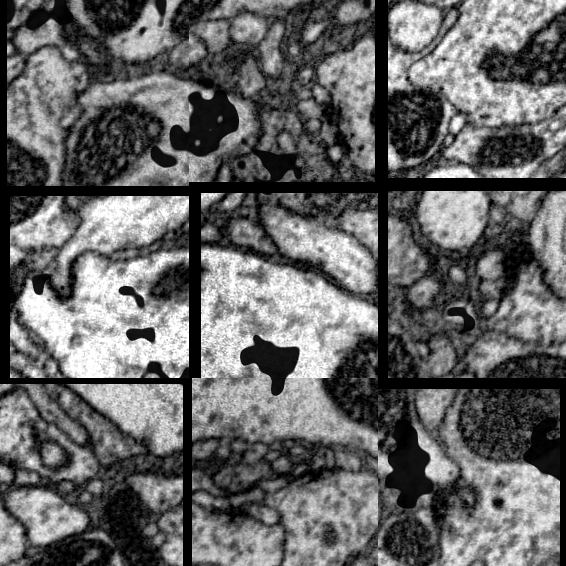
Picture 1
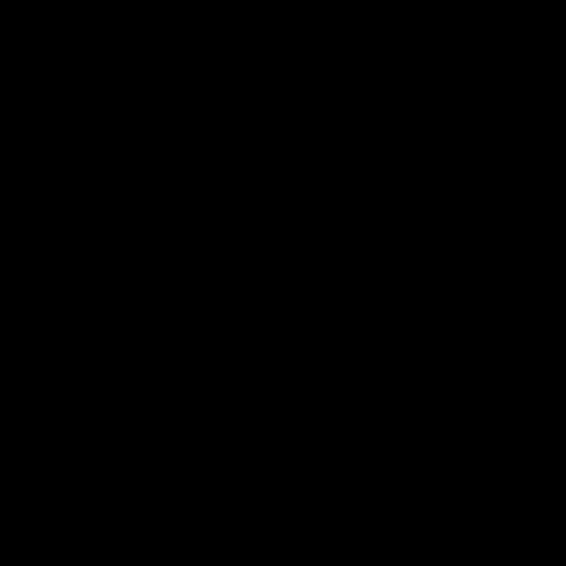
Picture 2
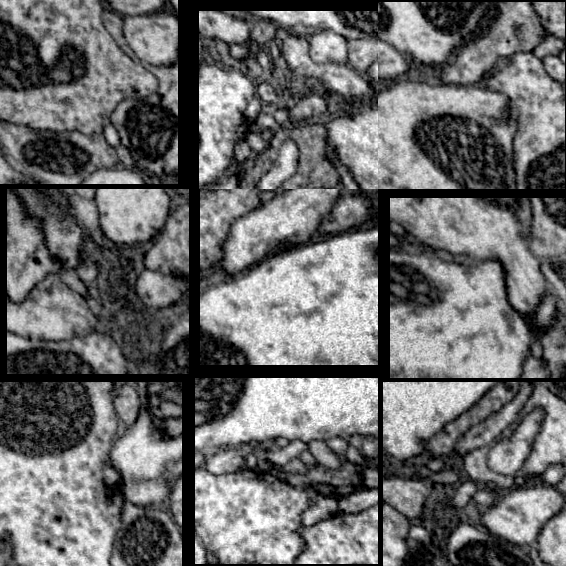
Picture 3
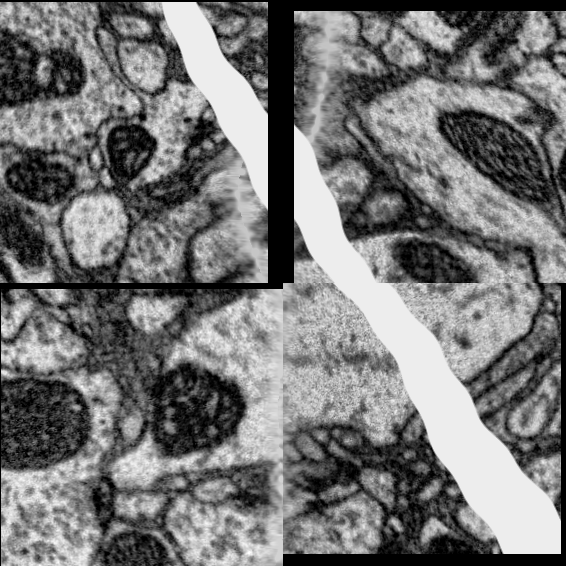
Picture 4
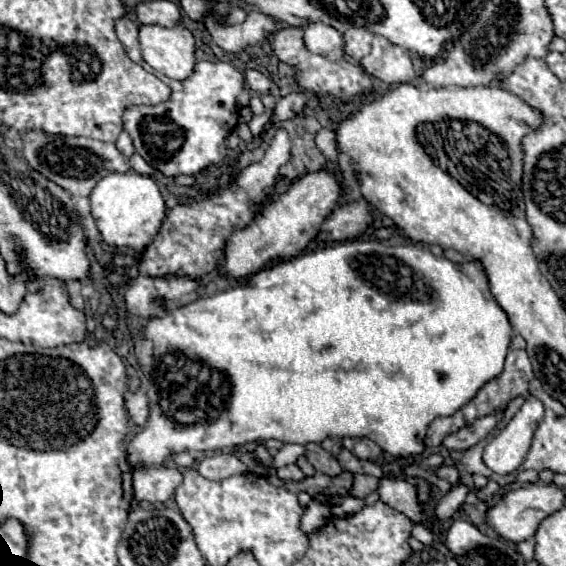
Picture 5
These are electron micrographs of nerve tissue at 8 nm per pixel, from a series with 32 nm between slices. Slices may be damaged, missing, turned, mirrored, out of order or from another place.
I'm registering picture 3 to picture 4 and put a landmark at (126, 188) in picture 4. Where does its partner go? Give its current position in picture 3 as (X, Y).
(149, 169)

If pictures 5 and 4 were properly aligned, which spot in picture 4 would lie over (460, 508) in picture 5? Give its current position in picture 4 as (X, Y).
(433, 504)

